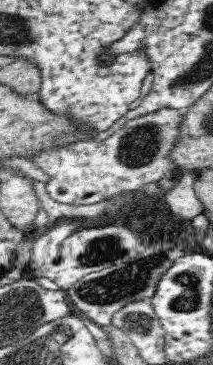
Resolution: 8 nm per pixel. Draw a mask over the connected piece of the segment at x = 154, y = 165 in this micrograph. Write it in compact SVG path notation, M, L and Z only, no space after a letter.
M164 107L155 113L128 121L106 140L98 142L94 139L86 139L85 141L76 141L67 145L42 149L33 154L31 161L47 174L48 182L45 184L45 188L52 200L76 206L96 204L101 200L120 196L124 192L138 191L172 173L174 161L168 157L168 154L174 148L176 140L180 138L182 118L184 118L183 110Z

